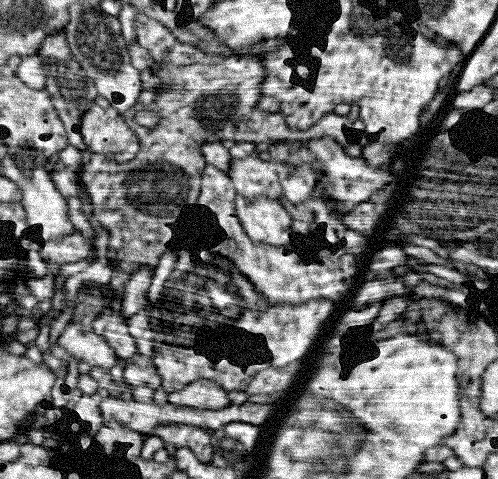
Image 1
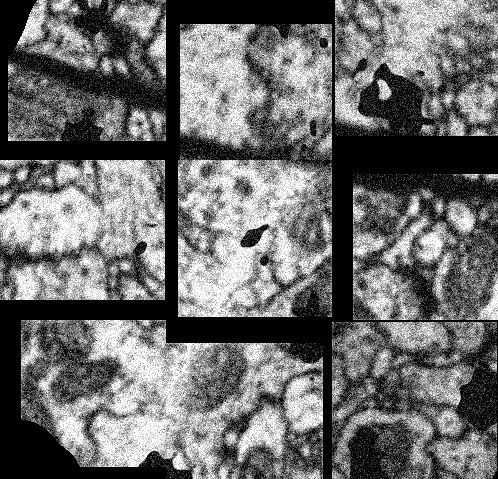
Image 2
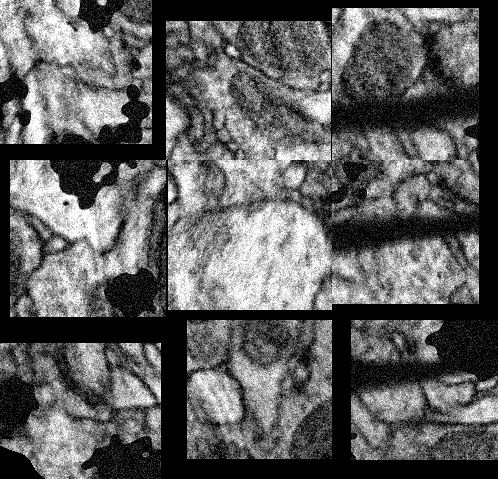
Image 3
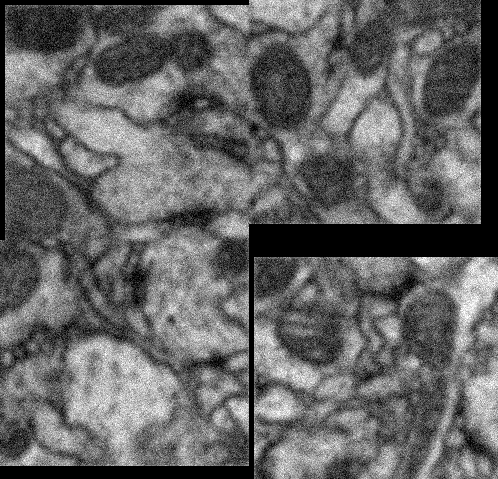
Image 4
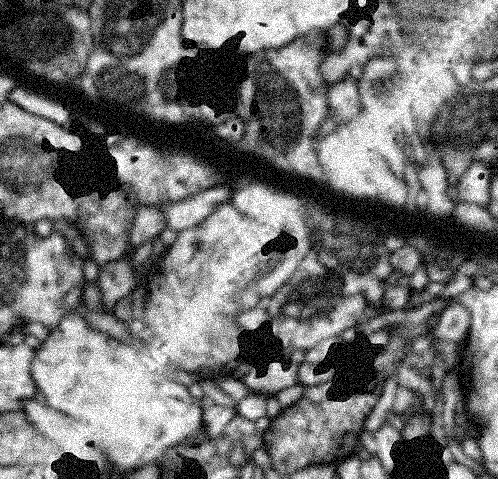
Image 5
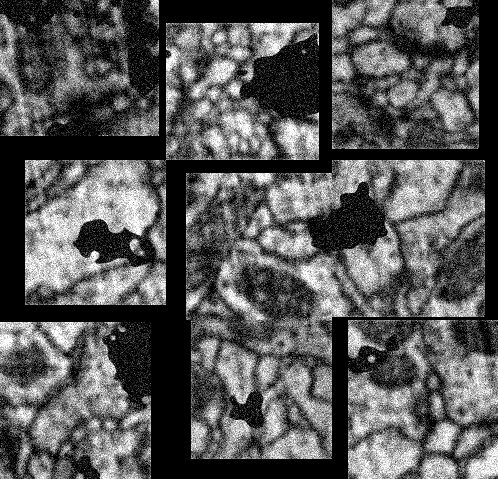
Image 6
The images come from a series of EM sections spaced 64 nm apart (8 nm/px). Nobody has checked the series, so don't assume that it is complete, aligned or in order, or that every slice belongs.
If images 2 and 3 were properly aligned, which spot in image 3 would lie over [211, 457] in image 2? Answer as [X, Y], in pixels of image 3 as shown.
[321, 355]

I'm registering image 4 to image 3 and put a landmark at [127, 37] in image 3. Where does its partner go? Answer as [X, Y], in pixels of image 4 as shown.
[428, 132]

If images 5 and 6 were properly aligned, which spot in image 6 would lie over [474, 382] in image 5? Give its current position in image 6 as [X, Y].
[172, 110]

